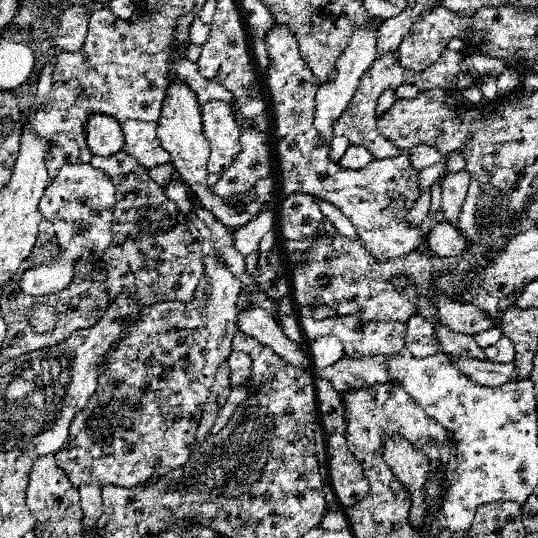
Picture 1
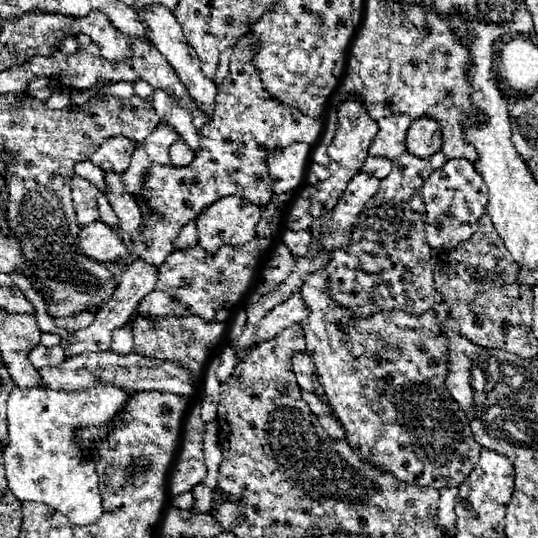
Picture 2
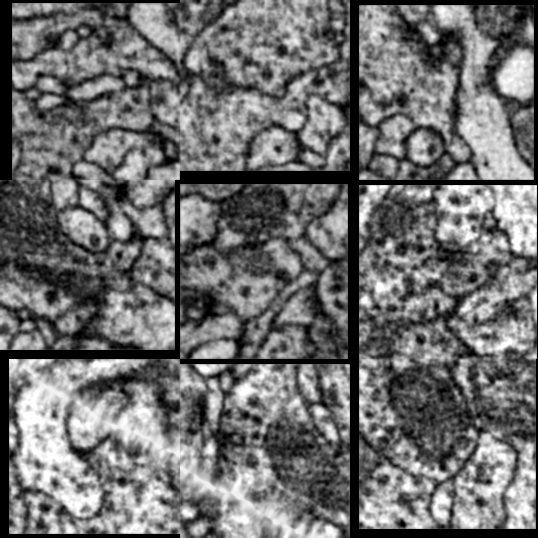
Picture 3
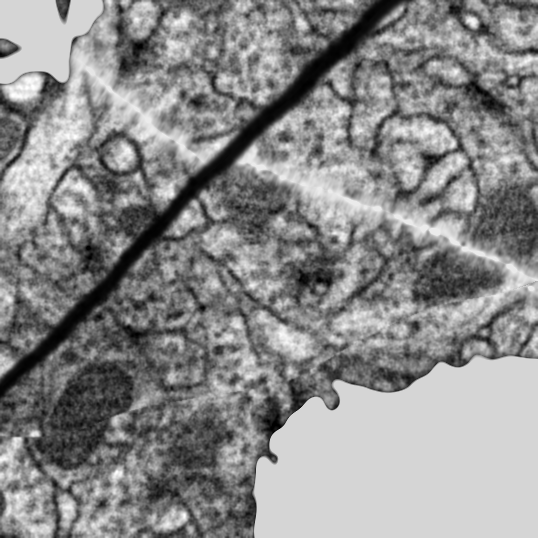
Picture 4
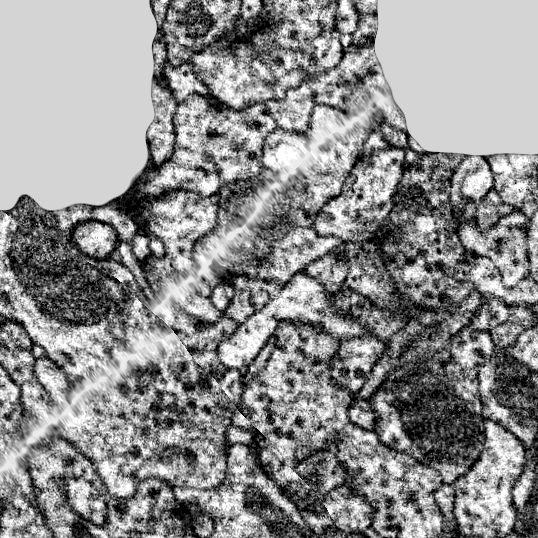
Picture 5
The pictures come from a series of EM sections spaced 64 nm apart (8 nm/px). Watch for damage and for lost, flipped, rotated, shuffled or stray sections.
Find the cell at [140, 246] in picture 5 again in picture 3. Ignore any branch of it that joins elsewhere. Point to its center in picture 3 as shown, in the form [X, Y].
[120, 259]

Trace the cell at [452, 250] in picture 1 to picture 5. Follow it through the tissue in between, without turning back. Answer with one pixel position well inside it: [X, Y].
[95, 238]

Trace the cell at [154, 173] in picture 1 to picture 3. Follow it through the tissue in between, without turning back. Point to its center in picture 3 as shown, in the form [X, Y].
[385, 165]

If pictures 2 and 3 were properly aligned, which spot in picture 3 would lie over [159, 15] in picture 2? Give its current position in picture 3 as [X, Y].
[153, 11]

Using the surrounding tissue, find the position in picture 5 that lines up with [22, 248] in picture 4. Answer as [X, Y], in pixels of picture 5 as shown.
[523, 229]

